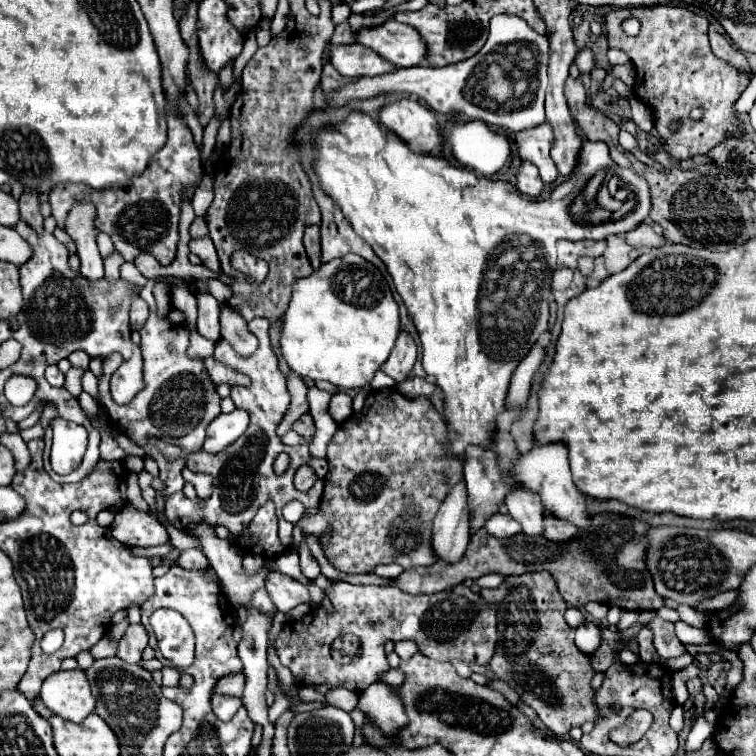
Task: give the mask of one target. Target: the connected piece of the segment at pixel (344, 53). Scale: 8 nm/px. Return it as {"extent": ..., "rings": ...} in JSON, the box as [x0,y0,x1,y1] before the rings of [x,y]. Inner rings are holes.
{"extent":[327,43,395,77],"rings":[[[329,43],[327,61],[333,63],[333,67],[345,77],[375,77],[389,73],[395,67],[359,43],[351,45]]]}

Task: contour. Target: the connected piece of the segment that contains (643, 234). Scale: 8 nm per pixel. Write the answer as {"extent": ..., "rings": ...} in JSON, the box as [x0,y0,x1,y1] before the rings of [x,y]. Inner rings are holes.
{"extent":[625,221,661,249],"rings":[[[645,221],[645,223],[639,223],[639,227],[631,229],[625,233],[625,239],[631,247],[635,249],[643,249],[643,247],[657,247],[661,243],[661,237],[653,233],[651,225]]]}

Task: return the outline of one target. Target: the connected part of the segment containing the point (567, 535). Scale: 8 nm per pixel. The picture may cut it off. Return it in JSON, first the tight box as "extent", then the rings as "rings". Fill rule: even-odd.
{"extent":[543,513,577,541],"rings":[[[553,513],[545,515],[543,517],[543,535],[547,539],[553,539],[553,541],[565,541],[565,539],[571,539],[575,533],[577,533],[577,527],[565,519],[559,519],[559,517],[553,517]]]}

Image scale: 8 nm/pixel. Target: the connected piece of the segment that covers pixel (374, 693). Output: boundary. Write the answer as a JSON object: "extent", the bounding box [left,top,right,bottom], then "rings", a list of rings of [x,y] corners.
{"extent":[359,681,407,735],"rings":[[[381,681],[359,693],[359,709],[383,731],[383,735],[395,735],[395,731],[407,721],[401,699],[397,699],[393,689]]]}

